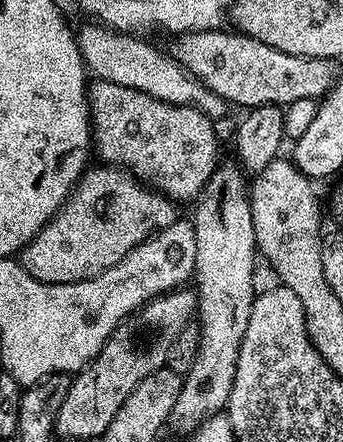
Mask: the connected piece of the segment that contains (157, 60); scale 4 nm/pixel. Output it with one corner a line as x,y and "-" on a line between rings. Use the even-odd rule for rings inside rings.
89,22
82,32
76,33
76,38
86,69
96,79
139,90
153,100
162,100
168,104
188,104
210,118
218,118
217,116
223,115
227,109
226,100
213,93
203,82
178,64
168,51
160,52
155,45
148,44
145,41
148,39
114,32
112,28
106,28
100,22

